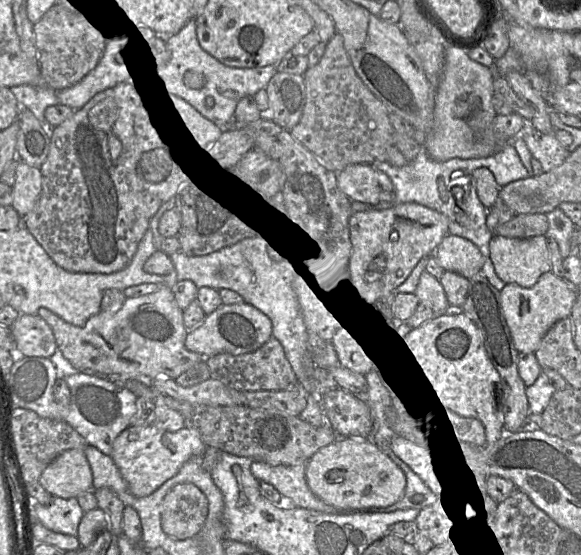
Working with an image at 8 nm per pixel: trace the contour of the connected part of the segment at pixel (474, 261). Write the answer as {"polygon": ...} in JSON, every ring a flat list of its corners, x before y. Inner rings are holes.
{"polygon":[[450,233,442,238,433,256,445,271,457,273,468,280,481,270,485,259,473,242]]}

